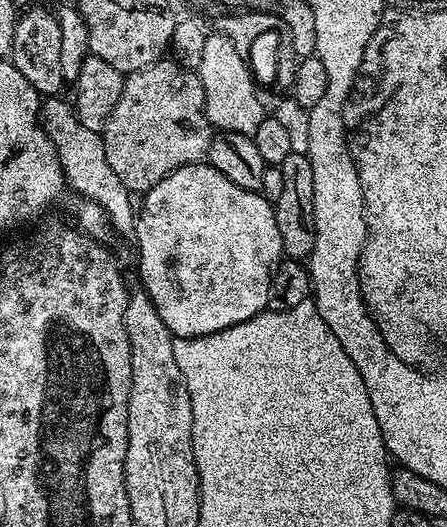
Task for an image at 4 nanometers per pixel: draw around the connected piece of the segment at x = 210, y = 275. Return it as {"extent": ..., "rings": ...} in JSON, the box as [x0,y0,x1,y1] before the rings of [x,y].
{"extent":[136,162,284,337],"rings":[[[199,162],[189,164],[186,168],[178,168],[172,174],[168,174],[168,178],[164,178],[156,186],[152,186],[152,190],[145,193],[141,200],[142,209],[140,206],[136,212],[138,229],[136,252],[139,252],[138,272],[142,275],[140,284],[152,298],[160,318],[164,318],[164,326],[168,326],[168,330],[174,337],[216,334],[228,326],[248,322],[248,318],[267,311],[266,303],[268,302],[268,290],[272,286],[272,274],[283,259],[284,253],[280,242],[280,229],[276,227],[273,203],[267,200],[261,191],[244,190],[240,186],[236,186],[236,182],[228,182],[228,178],[224,178],[224,174],[220,174],[215,168],[210,167],[209,163]]]}

